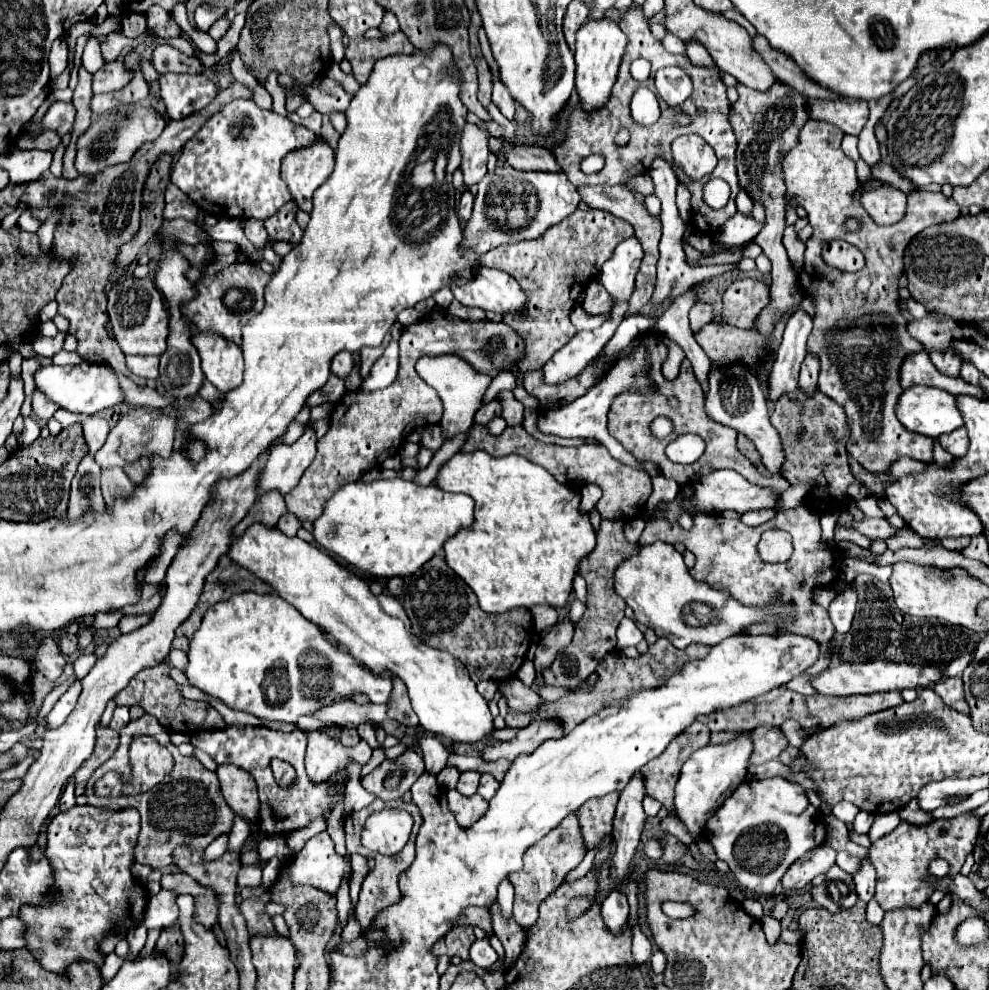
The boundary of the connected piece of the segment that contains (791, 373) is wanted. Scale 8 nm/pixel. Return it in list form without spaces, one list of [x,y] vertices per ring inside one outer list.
[[[801,309],[789,319],[781,347],[777,351],[775,363],[771,367],[771,373],[767,377],[769,383],[769,399],[775,403],[779,397],[793,393],[797,389],[797,377],[799,367],[805,359],[805,343],[813,329],[813,319],[803,313]]]

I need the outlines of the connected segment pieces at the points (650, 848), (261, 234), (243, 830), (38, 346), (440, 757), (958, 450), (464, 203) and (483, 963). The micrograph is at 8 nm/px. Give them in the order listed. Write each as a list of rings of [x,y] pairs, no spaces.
[[[649,839],[649,841],[643,845],[643,851],[645,851],[645,857],[657,861],[657,859],[661,859],[661,855],[663,855],[663,845],[661,845],[659,839]]]
[[[257,219],[245,221],[245,237],[257,247],[263,247],[267,243],[267,231],[263,227],[263,221],[257,221]]]
[[[241,817],[235,819],[233,823],[233,831],[229,835],[229,843],[227,843],[227,851],[241,851],[245,839],[247,839],[247,833],[249,833],[249,827],[245,821],[241,821]]]
[[[57,333],[53,339],[49,337],[39,337],[35,343],[33,343],[33,351],[41,357],[53,357],[55,353],[59,353],[63,349],[63,343],[65,343],[65,337],[67,333]]]
[[[423,735],[417,739],[417,745],[421,749],[421,757],[425,761],[425,767],[429,773],[439,773],[445,763],[447,763],[447,757],[449,757],[449,749],[437,739],[437,737],[431,737],[431,735]]]
[[[961,427],[961,431],[953,431],[953,435],[941,435],[939,443],[953,457],[965,455],[965,451],[969,449],[969,437],[967,437],[965,427]]]
[[[465,191],[459,201],[459,217],[463,221],[467,221],[471,217],[471,209],[473,209],[473,195],[471,195],[471,191]]]
[[[479,939],[471,945],[471,961],[479,967],[491,967],[497,961],[497,953],[489,945],[489,939]]]

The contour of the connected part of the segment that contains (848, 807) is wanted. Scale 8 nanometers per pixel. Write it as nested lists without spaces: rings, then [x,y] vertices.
[[[841,801],[841,803],[837,803],[833,807],[833,815],[837,819],[841,819],[843,823],[853,823],[853,819],[855,819],[857,813],[859,813],[859,807],[853,805],[853,803],[849,803],[849,801]]]

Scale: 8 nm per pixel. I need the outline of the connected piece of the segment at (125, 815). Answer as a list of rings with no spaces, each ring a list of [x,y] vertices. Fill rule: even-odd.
[[[75,805],[71,811],[59,813],[55,819],[51,819],[47,827],[45,857],[57,871],[57,893],[51,897],[51,901],[45,903],[45,907],[23,907],[19,915],[27,925],[27,949],[37,955],[39,963],[45,969],[65,971],[65,967],[73,963],[73,959],[85,959],[103,965],[103,955],[99,953],[97,945],[113,931],[113,925],[131,929],[143,919],[147,907],[145,889],[135,881],[135,877],[131,877],[129,871],[129,867],[133,865],[133,843],[137,843],[137,831],[139,815],[133,809],[125,809],[113,815],[111,811],[97,811],[89,805]]]

